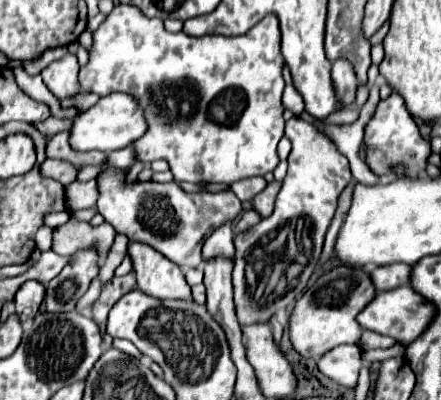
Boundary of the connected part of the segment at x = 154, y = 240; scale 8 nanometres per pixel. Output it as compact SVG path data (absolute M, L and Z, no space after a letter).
M58 133L48 139L46 157L62 159L74 163L74 167L84 169L88 165L100 165L102 171L96 179L98 183L98 213L110 223L116 233L126 235L130 241L140 241L180 267L200 267L202 265L202 243L212 233L214 227L228 219L234 219L242 211L242 203L232 191L222 193L184 193L178 183L156 183L156 181L126 181L126 171L118 167L108 167L106 153L78 153L70 147L70 133Z

